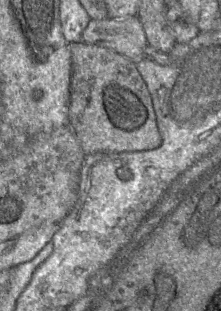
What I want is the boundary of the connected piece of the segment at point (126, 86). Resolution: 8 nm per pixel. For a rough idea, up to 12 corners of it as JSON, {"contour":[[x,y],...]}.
{"contour":[[70,43],[69,126],[85,155],[162,138],[136,63]]}

